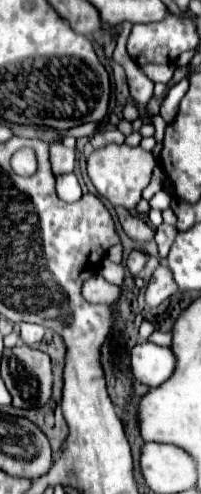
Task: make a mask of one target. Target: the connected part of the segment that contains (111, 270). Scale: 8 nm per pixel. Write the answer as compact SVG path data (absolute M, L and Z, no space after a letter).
M103 259L103 267L99 271L109 283L115 283L115 285L121 285L123 279L125 279L125 267L123 265L117 265L117 263L111 263L109 259Z

